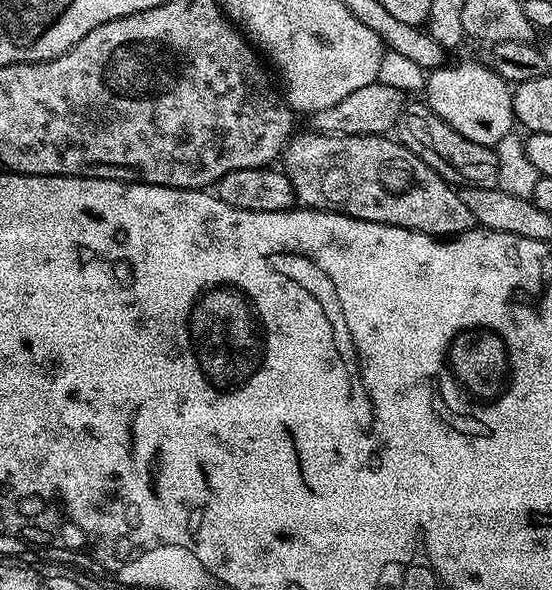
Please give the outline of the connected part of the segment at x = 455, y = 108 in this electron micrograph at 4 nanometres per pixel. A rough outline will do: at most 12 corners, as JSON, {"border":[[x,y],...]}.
{"border":[[447,62],[425,103],[495,148],[517,124],[512,85],[486,63]]}

